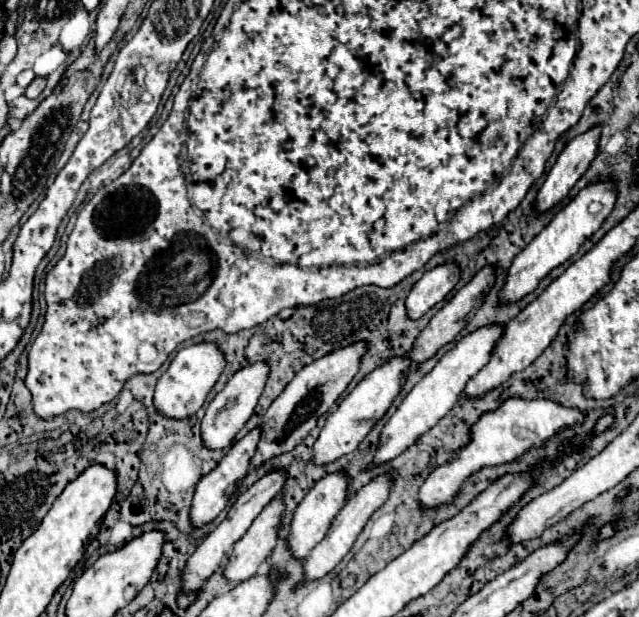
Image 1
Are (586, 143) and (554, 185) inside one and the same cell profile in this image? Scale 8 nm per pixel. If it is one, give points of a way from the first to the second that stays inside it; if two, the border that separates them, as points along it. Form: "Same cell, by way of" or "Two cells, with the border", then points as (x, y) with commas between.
Same cell, by way of (570, 167)

